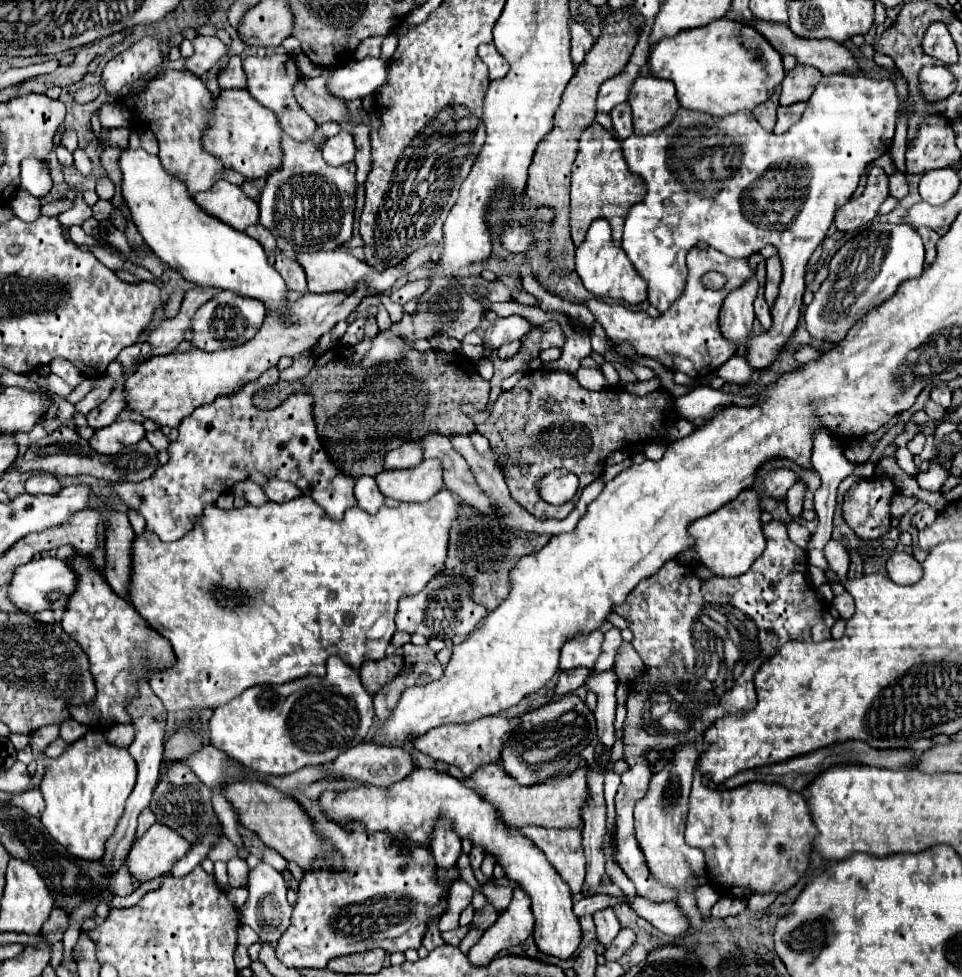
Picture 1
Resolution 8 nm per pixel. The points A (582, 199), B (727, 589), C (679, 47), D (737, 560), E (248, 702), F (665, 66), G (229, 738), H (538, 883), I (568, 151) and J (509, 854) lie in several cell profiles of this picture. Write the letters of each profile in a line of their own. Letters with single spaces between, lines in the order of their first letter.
A
B
C F
D
E G
H J
I

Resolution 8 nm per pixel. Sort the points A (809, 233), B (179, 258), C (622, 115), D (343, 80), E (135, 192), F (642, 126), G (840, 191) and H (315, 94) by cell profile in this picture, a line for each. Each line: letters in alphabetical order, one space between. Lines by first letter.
A G
B E
C
D
F
H

